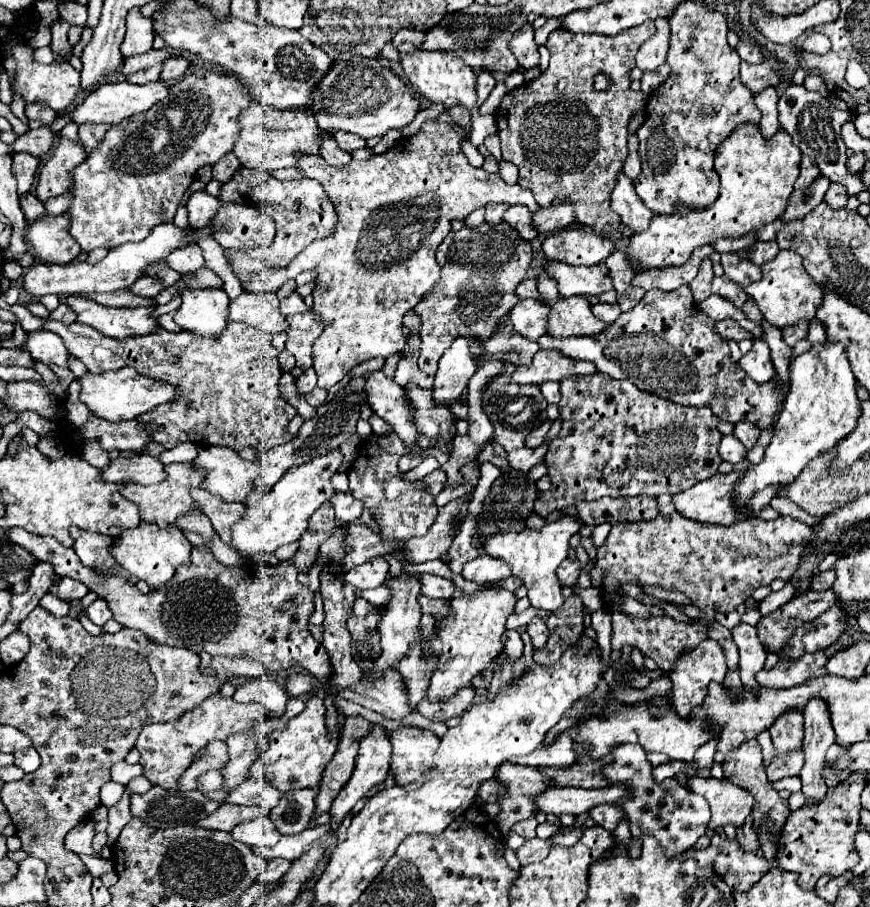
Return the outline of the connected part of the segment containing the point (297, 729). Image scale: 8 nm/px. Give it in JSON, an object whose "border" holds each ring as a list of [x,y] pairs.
{"border":[[[309,696],[305,702],[305,710],[291,718],[283,730],[271,732],[271,746],[263,756],[263,774],[275,784],[281,792],[293,792],[299,788],[315,788],[319,784],[319,776],[323,774],[325,764],[333,758],[341,726],[345,724],[345,714],[339,710],[339,730],[329,732],[325,726],[325,704],[319,696]]]}

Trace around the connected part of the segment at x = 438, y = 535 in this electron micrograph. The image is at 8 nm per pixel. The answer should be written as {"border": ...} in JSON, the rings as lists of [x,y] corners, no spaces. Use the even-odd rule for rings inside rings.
{"border":[[[465,494],[463,498],[439,508],[437,520],[429,528],[427,536],[415,538],[415,540],[411,540],[411,544],[407,544],[407,552],[411,552],[411,564],[435,560],[449,550],[453,538],[459,532],[459,526],[463,524],[463,520],[467,516],[467,506],[469,506],[471,498],[473,498],[473,494]]]}

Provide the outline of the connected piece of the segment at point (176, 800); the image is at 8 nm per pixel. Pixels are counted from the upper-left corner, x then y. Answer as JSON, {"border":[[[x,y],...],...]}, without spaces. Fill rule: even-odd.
{"border":[[[151,786],[145,794],[131,796],[131,816],[139,820],[147,820],[147,826],[153,828],[175,828],[183,824],[193,824],[203,816],[215,812],[219,804],[209,802],[199,790],[165,790],[161,786]],[[153,804],[153,818],[151,818]]]}

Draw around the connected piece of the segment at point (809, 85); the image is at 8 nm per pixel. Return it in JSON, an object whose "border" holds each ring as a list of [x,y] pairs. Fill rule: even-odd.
{"border":[[[811,74],[806,75],[804,86],[808,90],[819,92],[824,98],[828,98],[830,96],[830,92],[828,92],[827,87],[820,76]]]}

